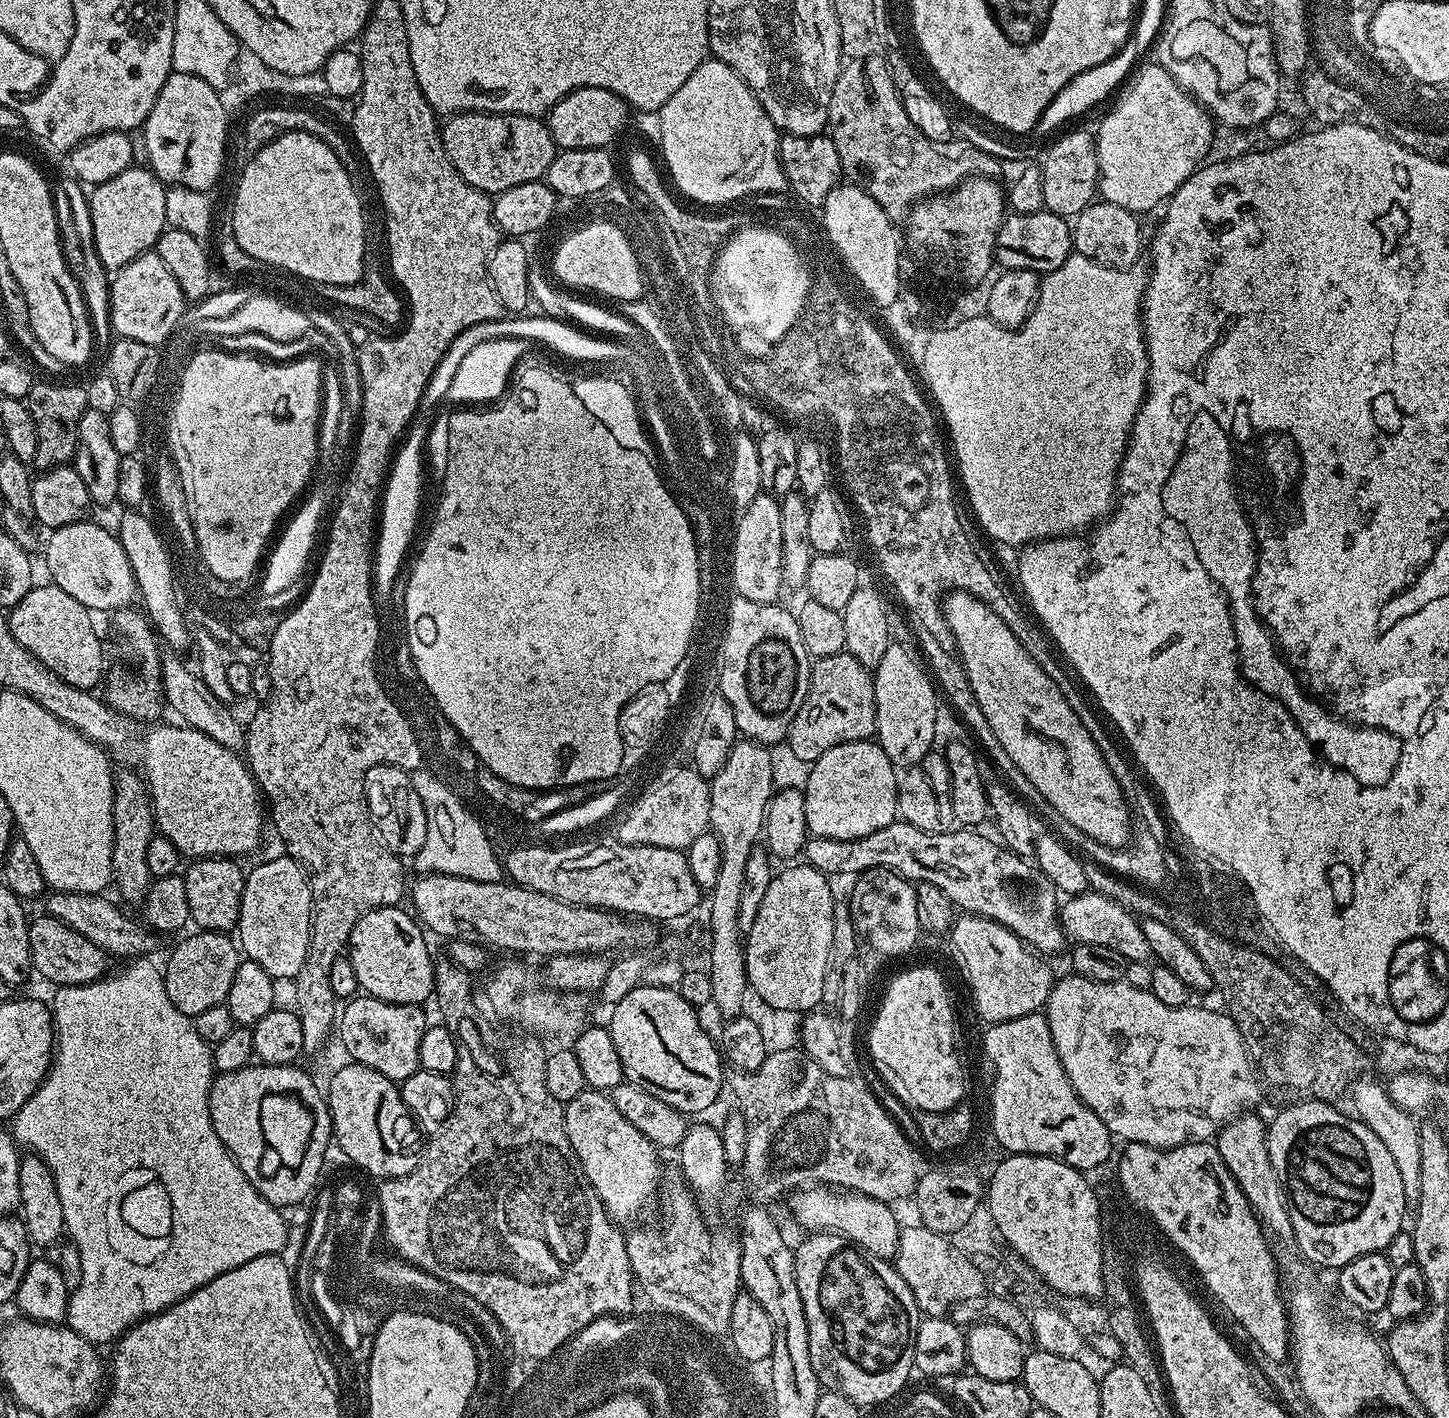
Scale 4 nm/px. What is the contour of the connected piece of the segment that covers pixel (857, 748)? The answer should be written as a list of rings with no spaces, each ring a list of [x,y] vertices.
[[[875,739],[855,740],[834,746],[826,750],[816,760],[811,761],[808,781],[802,784],[802,791],[806,798],[806,822],[812,836],[822,838],[838,838],[839,840],[853,840],[862,838],[866,834],[874,834],[874,830],[882,830],[890,826],[897,819],[896,786],[898,772],[886,758]]]

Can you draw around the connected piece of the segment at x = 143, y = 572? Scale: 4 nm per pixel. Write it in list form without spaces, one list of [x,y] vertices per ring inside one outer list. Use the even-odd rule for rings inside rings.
[[[128,510],[120,520],[118,535],[120,545],[126,550],[126,558],[130,558],[130,566],[134,570],[136,588],[139,599],[144,600],[143,611],[151,621],[157,637],[165,645],[176,650],[184,650],[190,644],[190,624],[184,617],[181,597],[176,594],[176,580],[172,577],[172,556],[160,537],[160,532],[143,516],[143,511]]]

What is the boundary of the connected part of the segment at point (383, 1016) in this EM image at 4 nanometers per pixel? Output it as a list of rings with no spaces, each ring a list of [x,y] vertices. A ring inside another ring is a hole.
[[[357,994],[345,1004],[338,1016],[338,1036],[340,1032],[340,1044],[348,1051],[349,1061],[378,1070],[378,1074],[397,1082],[420,1069],[418,1045],[430,1023],[421,1005],[395,1004],[367,994]]]

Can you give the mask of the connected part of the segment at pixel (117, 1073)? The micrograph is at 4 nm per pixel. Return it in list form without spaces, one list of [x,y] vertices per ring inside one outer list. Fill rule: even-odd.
[[[136,958],[129,963],[132,964],[129,968],[116,973],[113,971],[102,980],[55,989],[56,997],[50,1000],[52,1027],[56,1034],[52,1065],[48,1067],[44,1081],[36,1087],[34,1094],[30,1094],[26,1106],[22,1106],[22,1110],[18,1110],[10,1121],[12,1139],[21,1149],[29,1148],[27,1151],[35,1154],[50,1170],[50,1174],[54,1174],[54,1186],[58,1186],[58,1198],[62,1198],[64,1227],[71,1243],[78,1246],[82,1266],[86,1269],[82,1286],[78,1286],[78,1290],[71,1292],[68,1297],[66,1324],[97,1346],[111,1345],[140,1320],[166,1311],[183,1296],[189,1296],[194,1290],[206,1286],[206,1282],[218,1278],[218,1274],[226,1274],[226,1270],[234,1270],[259,1256],[283,1253],[284,1243],[288,1240],[285,1213],[275,1204],[266,1202],[266,1198],[262,1198],[262,1194],[250,1186],[250,1178],[242,1174],[236,1159],[228,1153],[226,1146],[222,1146],[222,1138],[214,1134],[214,1122],[210,1122],[208,1109],[208,1095],[214,1079],[212,1049],[202,1038],[198,1038],[195,1019],[182,1014],[182,1010],[170,1002],[170,997],[166,995],[163,971],[159,967],[155,968],[152,962],[148,958]]]

